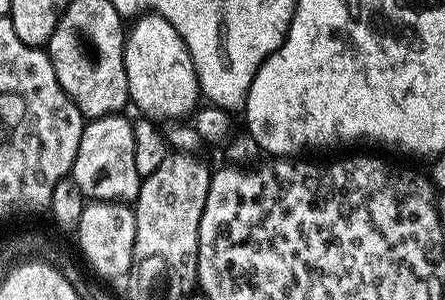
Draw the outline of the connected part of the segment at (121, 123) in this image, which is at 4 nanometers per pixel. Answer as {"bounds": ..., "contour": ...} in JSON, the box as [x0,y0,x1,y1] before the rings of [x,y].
{"bounds":[71,114,143,201],"contour":[[[125,114],[100,116],[89,120],[79,138],[79,150],[75,154],[71,179],[83,190],[83,194],[90,201],[136,201],[143,178],[139,170],[135,170],[133,120],[125,117]]]}

